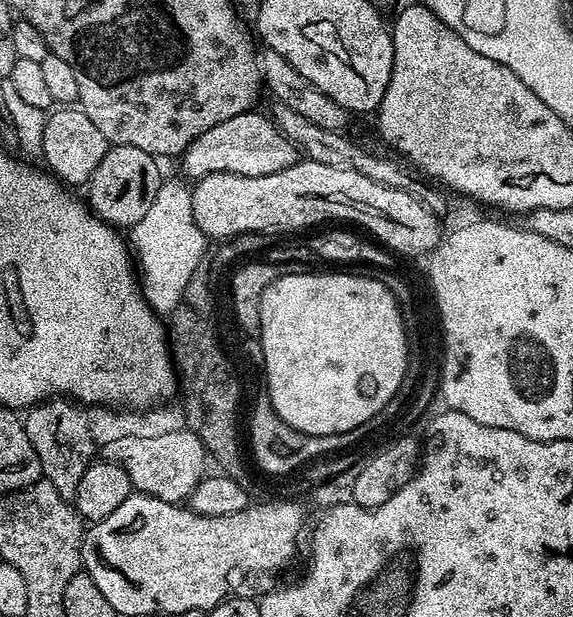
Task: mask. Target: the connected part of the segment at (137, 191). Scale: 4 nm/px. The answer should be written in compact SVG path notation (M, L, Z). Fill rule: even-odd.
M126 145L110 147L87 184L89 208L108 225L114 227L137 225L139 219L147 215L151 203L155 203L155 195L163 180L163 174L157 165L160 165L158 158L151 156L147 151L139 151L139 147Z

